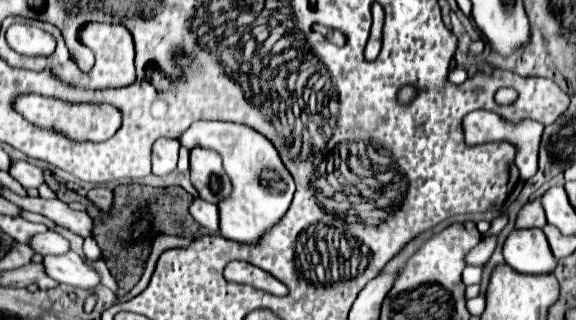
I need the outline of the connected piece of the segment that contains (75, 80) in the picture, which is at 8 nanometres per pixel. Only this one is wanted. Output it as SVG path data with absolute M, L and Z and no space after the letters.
M90 22L82 28L80 40L84 40L84 46L88 46L94 56L96 64L88 74L80 72L58 72L58 76L76 86L84 88L108 88L108 86L128 86L134 82L136 72L134 72L134 40L130 30L124 24L102 24L102 22Z

